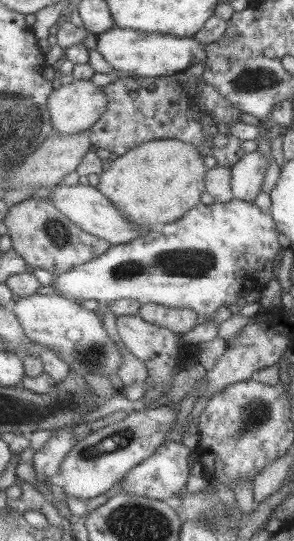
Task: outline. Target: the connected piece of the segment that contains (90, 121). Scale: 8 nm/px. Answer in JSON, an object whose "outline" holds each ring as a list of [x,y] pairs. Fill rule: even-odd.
{"outline":[[[73,80],[49,96],[50,121],[61,135],[91,130],[107,111],[109,98],[101,86],[91,80]]]}

